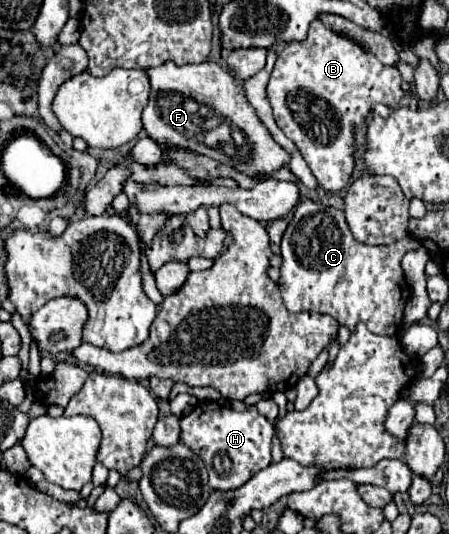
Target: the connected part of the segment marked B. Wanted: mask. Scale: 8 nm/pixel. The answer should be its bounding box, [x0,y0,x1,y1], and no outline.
[266,19,404,193]

